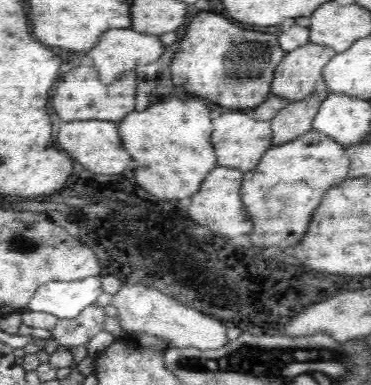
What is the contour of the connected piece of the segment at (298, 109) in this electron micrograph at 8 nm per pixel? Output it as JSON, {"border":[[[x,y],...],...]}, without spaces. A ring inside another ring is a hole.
{"border":[[[325,82],[316,83],[315,90],[304,100],[293,101],[277,109],[268,120],[271,126],[271,144],[282,145],[312,131],[312,120],[319,105],[329,95]]]}

